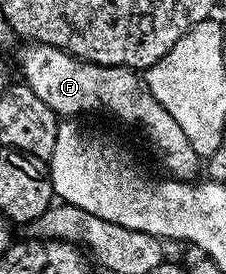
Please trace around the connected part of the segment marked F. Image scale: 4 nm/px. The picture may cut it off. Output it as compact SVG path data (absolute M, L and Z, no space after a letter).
M27 41L22 45L24 47L19 51L19 67L17 63L18 74L19 71L23 74L22 82L25 86L33 89L33 93L37 93L37 97L41 97L41 101L45 101L45 105L49 105L49 109L55 112L56 116L79 117L75 115L87 115L90 111L100 111L103 115L112 115L113 118L120 119L121 122L128 123L131 127L140 127L143 130L144 137L151 142L152 149L159 154L159 159L163 162L164 169L167 170L164 172L168 176L191 181L198 176L195 175L198 171L200 174L201 158L185 137L185 133L181 131L181 126L177 125L177 121L158 103L156 97L153 97L153 93L143 83L142 78L132 68L102 67L96 63L84 63L76 55L44 43Z

